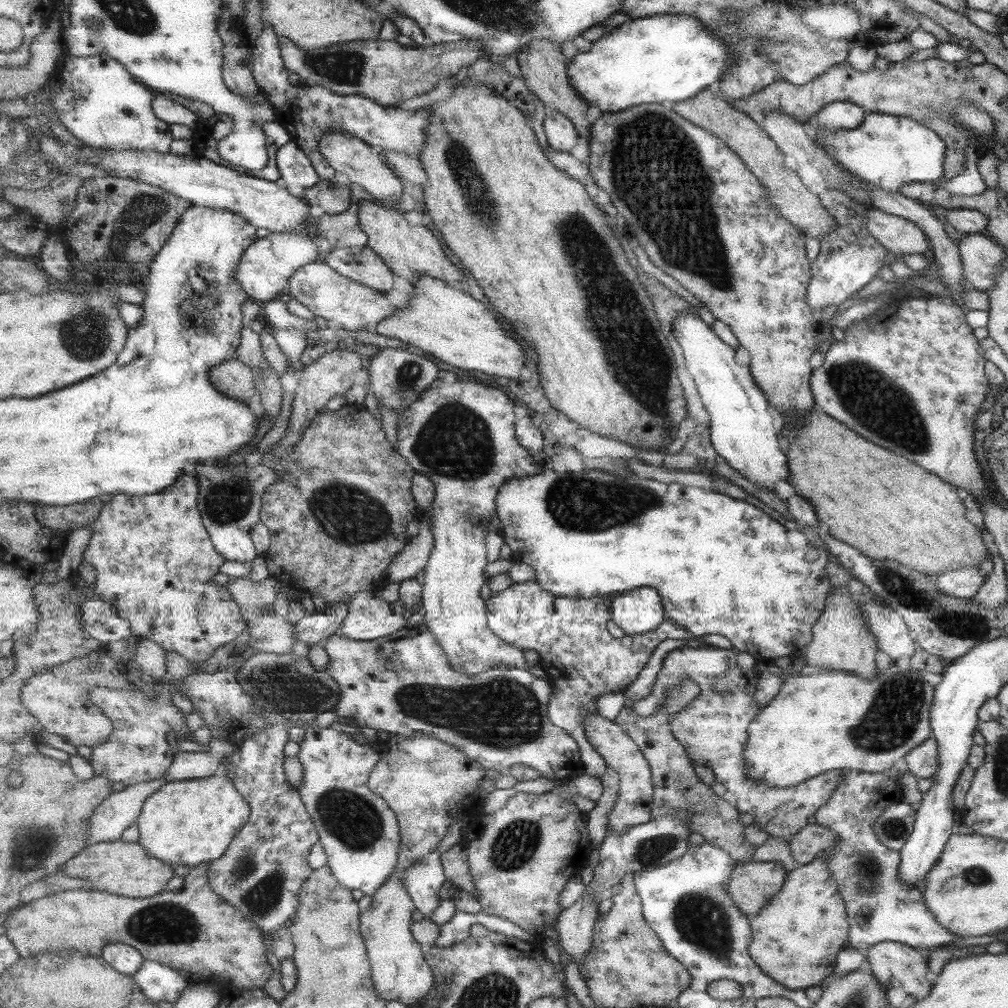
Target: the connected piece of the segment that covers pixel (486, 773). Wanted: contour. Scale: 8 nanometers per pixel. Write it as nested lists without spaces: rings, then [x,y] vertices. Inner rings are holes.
[[[393,734],[385,742],[385,751],[380,753],[381,762],[368,782],[370,789],[380,794],[398,814],[402,852],[396,872],[409,870],[420,858],[438,850],[454,825],[454,814],[463,811],[463,800],[477,794],[485,800],[487,794],[498,788],[501,774],[507,774],[483,768],[456,746],[429,734],[413,738]]]

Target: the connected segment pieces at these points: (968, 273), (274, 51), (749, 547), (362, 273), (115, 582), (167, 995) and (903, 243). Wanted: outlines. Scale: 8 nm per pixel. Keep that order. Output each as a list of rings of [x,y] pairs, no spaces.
[[[985,233],[964,234],[956,246],[962,276],[974,290],[987,292],[995,284],[994,274],[1002,267],[1004,250]]]
[[[272,26],[265,27],[254,46],[254,77],[261,90],[267,93],[277,109],[277,122],[287,127],[293,140],[307,153],[320,180],[333,180],[335,169],[319,152],[320,138],[331,131],[345,131],[362,138],[371,146],[380,146],[384,152],[395,151],[408,154],[421,161],[421,154],[428,141],[432,112],[429,107],[416,111],[396,111],[392,106],[377,104],[370,98],[351,94],[335,94],[324,86],[293,85],[287,75],[290,73],[283,61],[279,36]]]
[[[552,468],[543,469],[542,473],[537,476],[511,478],[500,489],[497,504],[497,515],[501,522],[500,532],[505,544],[511,548],[511,559],[515,563],[530,564],[537,573],[535,580],[545,590],[551,591],[553,594],[580,600],[650,586],[657,589],[662,595],[663,606],[666,608],[669,620],[677,626],[689,630],[693,638],[705,636],[705,634],[721,634],[731,642],[735,649],[739,649],[742,655],[753,655],[760,662],[783,656],[790,657],[795,650],[810,644],[812,627],[822,614],[823,598],[829,588],[828,574],[825,574],[825,552],[823,549],[813,548],[813,545],[810,544],[803,548],[791,548],[783,540],[783,526],[777,524],[776,520],[771,520],[767,514],[755,508],[753,504],[747,504],[743,500],[736,500],[731,496],[718,494],[712,490],[709,490],[709,494],[707,494],[707,490],[695,486],[683,486],[679,483],[667,484],[652,478],[641,478],[636,474],[617,476],[594,468],[586,468],[578,474],[569,471],[559,473]]]
[[[337,247],[325,262],[343,276],[371,289],[390,292],[394,288],[394,272],[371,248]]]
[[[181,476],[181,478],[176,478],[176,480],[177,482],[175,482],[173,486],[167,487],[165,490],[157,492],[157,494],[143,496],[114,495],[113,500],[105,504],[100,513],[99,520],[96,520],[92,524],[94,536],[90,540],[87,550],[84,552],[84,560],[96,568],[98,584],[95,589],[95,596],[107,602],[111,602],[111,604],[119,610],[121,618],[126,618],[131,622],[132,632],[138,639],[155,641],[166,651],[177,652],[177,654],[188,658],[192,663],[203,662],[209,660],[217,648],[221,648],[221,646],[233,642],[235,638],[239,638],[239,634],[243,634],[243,630],[246,630],[248,626],[239,603],[234,599],[227,585],[221,585],[215,582],[215,574],[219,574],[222,566],[228,560],[215,548],[214,542],[210,537],[210,532],[203,522],[202,512],[199,511],[199,479],[195,478],[195,476]]]
[[[145,960],[142,969],[132,977],[154,1003],[175,1004],[191,986],[188,978],[179,971],[153,960]]]
[[[873,208],[866,209],[862,219],[870,235],[891,255],[928,255],[929,240],[917,224]]]

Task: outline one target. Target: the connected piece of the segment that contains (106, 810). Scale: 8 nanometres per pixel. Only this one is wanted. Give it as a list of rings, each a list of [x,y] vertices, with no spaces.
[[[157,778],[112,793],[91,817],[90,844],[121,841],[124,832],[138,822],[146,800],[167,783]]]

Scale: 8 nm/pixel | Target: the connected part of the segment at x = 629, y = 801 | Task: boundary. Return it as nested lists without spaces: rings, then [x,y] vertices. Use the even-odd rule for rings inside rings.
[[[593,712],[585,720],[585,731],[587,731],[587,737],[591,740],[591,744],[606,760],[608,768],[620,775],[619,800],[610,814],[608,832],[615,832],[615,834],[623,836],[627,830],[631,830],[639,824],[645,824],[653,818],[655,785],[650,763],[639,746],[629,737],[629,734],[626,734],[625,730],[613,720]]]

